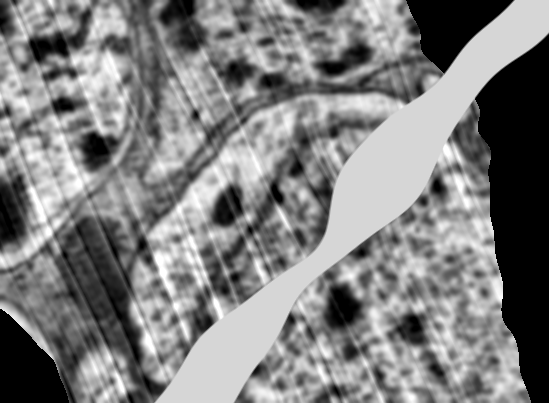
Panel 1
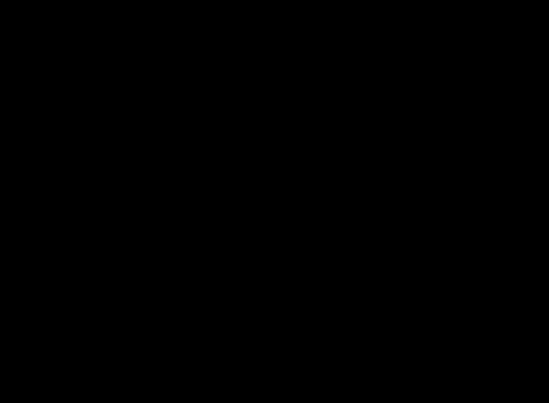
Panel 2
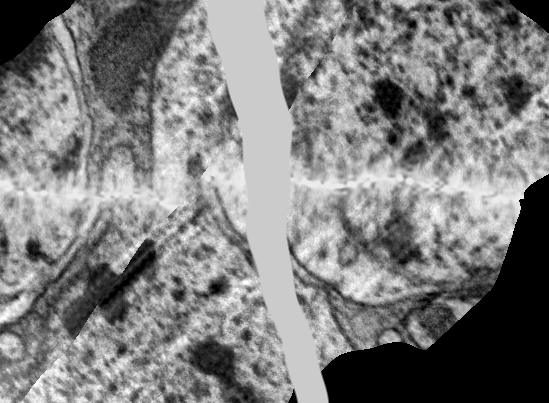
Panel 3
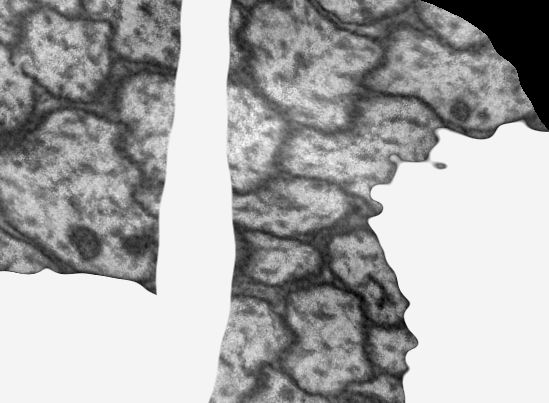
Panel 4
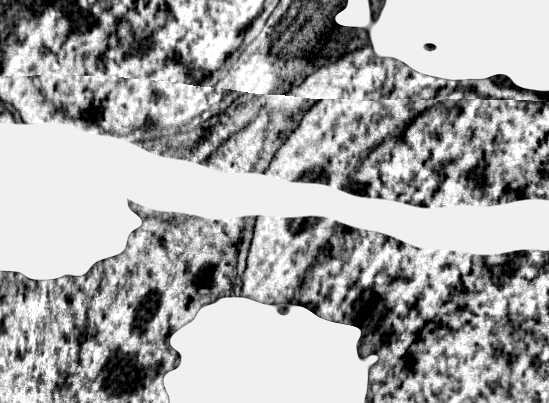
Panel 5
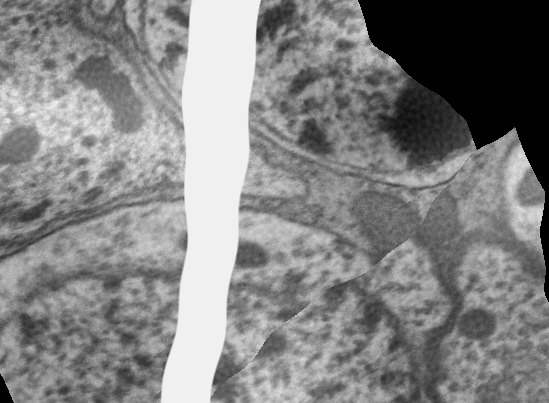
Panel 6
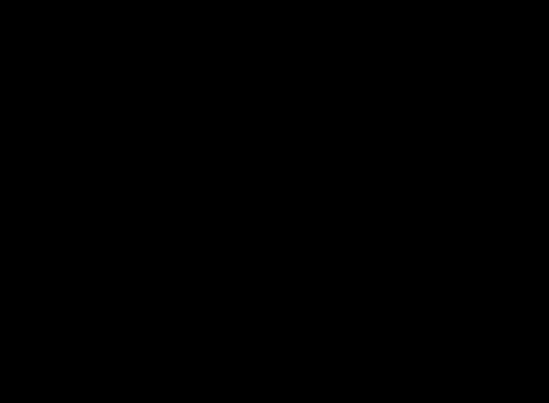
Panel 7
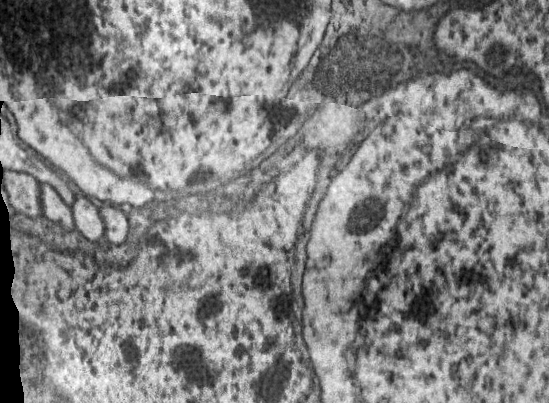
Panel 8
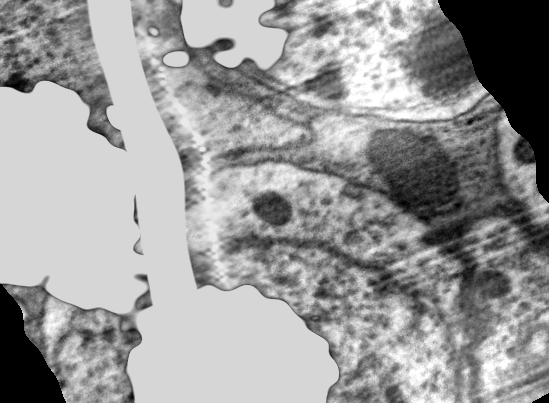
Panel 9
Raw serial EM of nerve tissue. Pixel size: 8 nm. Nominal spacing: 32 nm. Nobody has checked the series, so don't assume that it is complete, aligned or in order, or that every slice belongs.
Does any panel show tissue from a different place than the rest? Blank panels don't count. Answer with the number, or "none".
4

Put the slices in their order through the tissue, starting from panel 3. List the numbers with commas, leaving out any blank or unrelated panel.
3, 6, 1, 9, 8, 5

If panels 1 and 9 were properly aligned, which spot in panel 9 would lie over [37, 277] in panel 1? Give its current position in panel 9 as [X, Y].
[461, 133]

